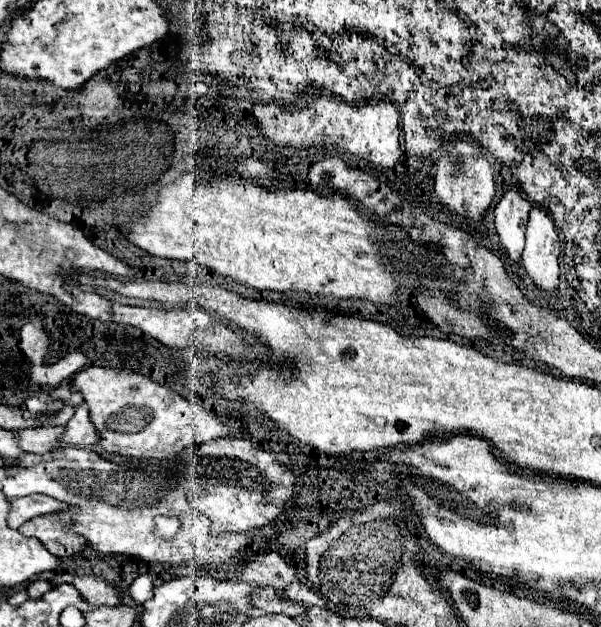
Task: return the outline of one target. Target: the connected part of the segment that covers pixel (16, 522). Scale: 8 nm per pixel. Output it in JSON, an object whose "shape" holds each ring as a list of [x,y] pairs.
{"shape":[[[30,494],[26,498],[16,498],[16,500],[12,500],[12,510],[8,514],[8,526],[20,528],[26,520],[30,520],[34,516],[42,516],[48,512],[60,512],[66,508],[74,508],[74,506],[62,504],[46,494]]]}

